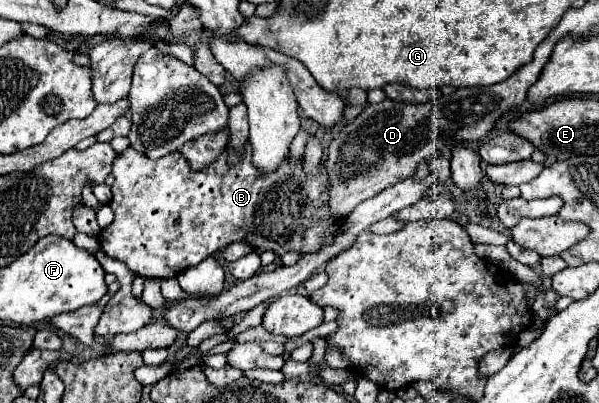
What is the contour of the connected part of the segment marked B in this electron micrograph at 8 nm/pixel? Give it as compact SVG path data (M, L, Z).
M246 144L246 150L240 162L228 164L228 152L224 150L216 162L196 172L190 168L188 160L180 152L166 154L164 158L150 160L144 154L126 148L114 160L114 186L110 208L114 210L114 222L100 232L98 240L102 250L120 262L124 262L134 274L144 278L174 278L182 270L200 264L210 254L222 250L232 242L244 242L252 246L256 252L272 250L278 256L286 252L298 252L300 256L320 252L324 246L332 244L332 238L340 232L338 226L342 218L330 214L328 198L330 198L330 182L328 170L320 164L318 174L310 176L304 172L304 156L294 160L288 156L274 174L260 174L260 170L252 164L252 150Z

